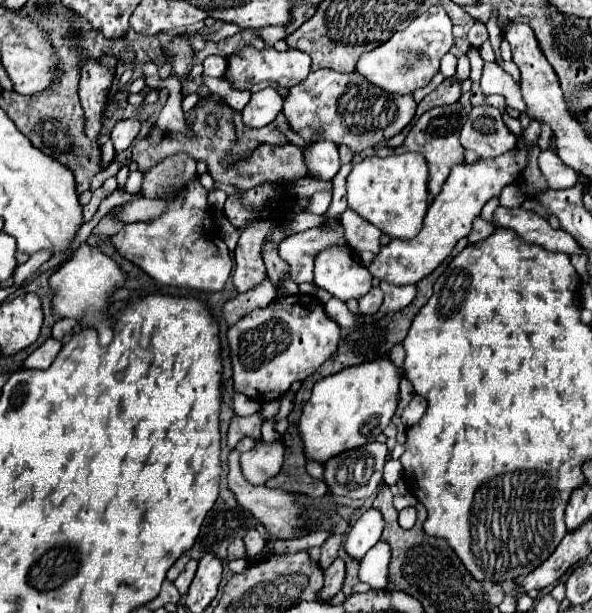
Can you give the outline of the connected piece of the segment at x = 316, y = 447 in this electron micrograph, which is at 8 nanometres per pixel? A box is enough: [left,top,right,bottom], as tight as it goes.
[300,354,400,464]

